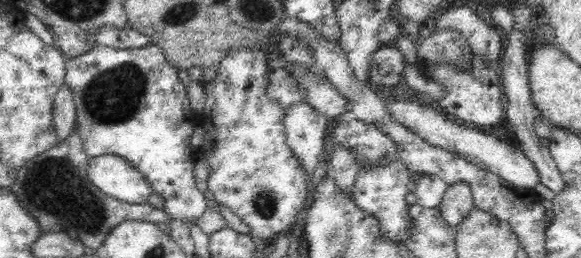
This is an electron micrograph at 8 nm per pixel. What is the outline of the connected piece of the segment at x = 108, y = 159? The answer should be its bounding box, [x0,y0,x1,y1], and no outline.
[88,155,153,204]

